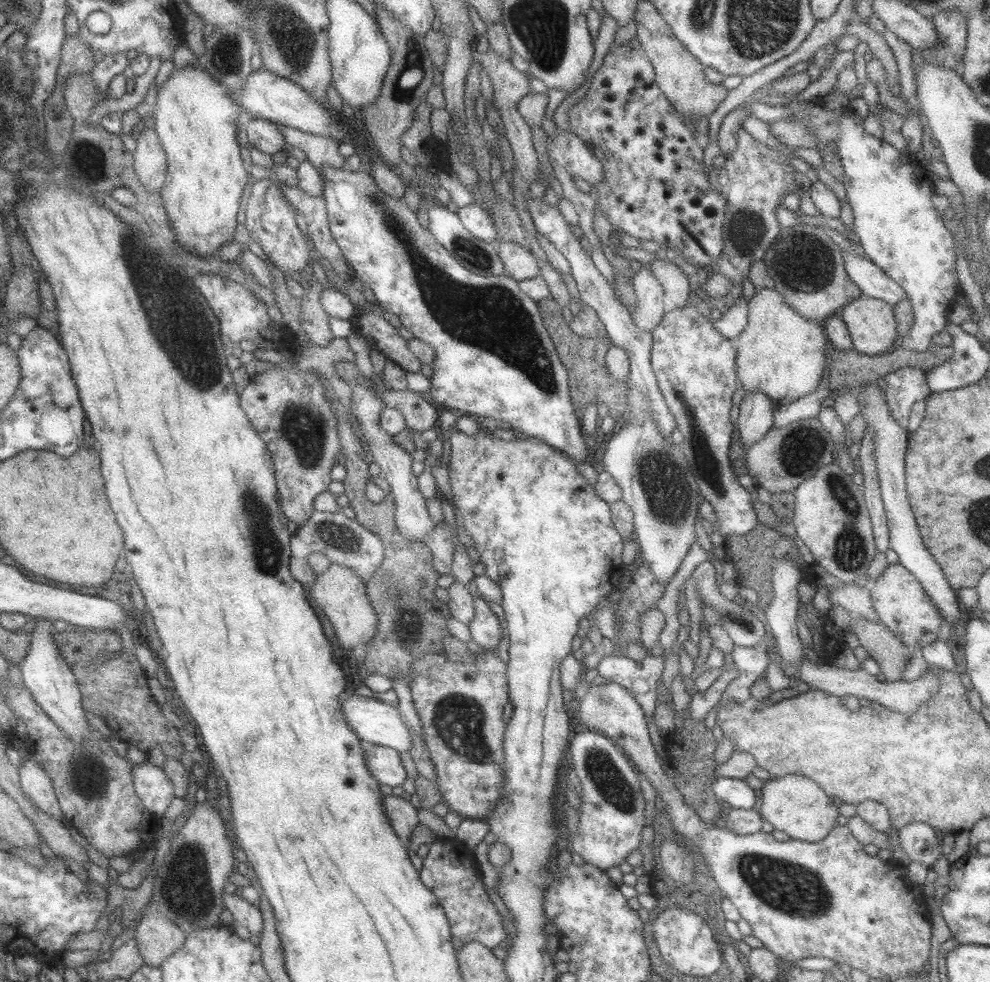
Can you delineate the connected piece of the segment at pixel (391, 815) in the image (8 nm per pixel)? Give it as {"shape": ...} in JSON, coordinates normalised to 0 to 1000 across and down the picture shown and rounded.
{"shape":[[[399,810],[386,811],[384,818],[389,832],[393,834],[395,844],[398,845],[401,853],[409,860],[413,855],[416,844],[423,840],[421,824],[415,821],[413,816]]]}

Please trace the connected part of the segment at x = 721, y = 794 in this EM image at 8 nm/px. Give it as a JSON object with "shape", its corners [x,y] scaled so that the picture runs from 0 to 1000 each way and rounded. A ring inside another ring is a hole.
{"shape":[[[724,791],[717,798],[717,805],[721,812],[745,824],[761,823],[765,814],[765,805],[760,804],[752,793]]]}

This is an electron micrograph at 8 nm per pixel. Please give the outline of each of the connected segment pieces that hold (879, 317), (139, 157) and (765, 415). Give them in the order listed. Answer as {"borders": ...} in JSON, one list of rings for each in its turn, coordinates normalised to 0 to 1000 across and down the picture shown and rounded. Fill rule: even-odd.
{"borders":[[[[868,301],[845,319],[857,336],[861,355],[866,358],[884,363],[904,353],[905,328],[897,308]]],[[[146,130],[138,138],[134,166],[144,193],[160,197],[168,176],[168,157],[156,131]]],[[[767,398],[754,400],[745,413],[745,427],[742,430],[752,455],[759,454],[778,439],[781,419],[779,408],[772,401]]]]}

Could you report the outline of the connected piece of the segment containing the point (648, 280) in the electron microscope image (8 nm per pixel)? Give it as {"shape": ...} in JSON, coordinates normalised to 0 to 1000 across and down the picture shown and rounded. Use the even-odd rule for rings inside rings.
{"shape":[[[647,268],[637,286],[642,301],[642,314],[637,319],[639,328],[645,336],[658,340],[659,334],[672,320],[668,309],[671,295],[663,281],[660,281],[656,268]]]}

